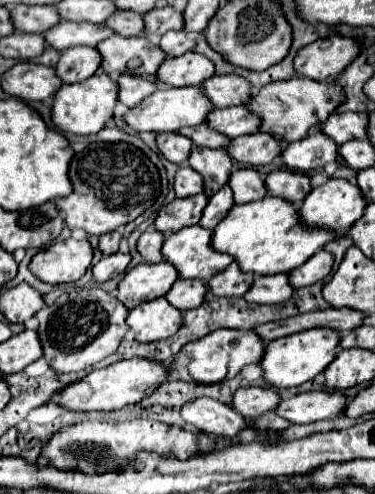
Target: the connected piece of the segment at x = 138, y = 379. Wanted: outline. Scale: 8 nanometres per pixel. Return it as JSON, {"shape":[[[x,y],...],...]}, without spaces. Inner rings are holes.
{"shape":[[[132,357],[126,361],[118,361],[106,369],[90,371],[84,379],[62,389],[58,397],[50,397],[50,403],[60,405],[62,409],[68,411],[118,411],[126,405],[142,401],[164,381],[166,381],[166,369],[162,363]]]}

